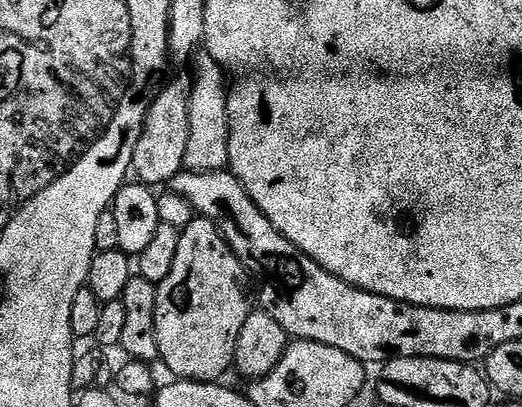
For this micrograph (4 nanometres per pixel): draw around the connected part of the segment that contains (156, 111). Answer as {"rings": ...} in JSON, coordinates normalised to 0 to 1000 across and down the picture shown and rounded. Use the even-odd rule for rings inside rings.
{"rings":[[[362,192],[333,194],[316,206],[295,243],[293,258],[284,268],[284,287],[276,297],[276,317],[268,346],[261,356],[257,378],[255,428],[262,447],[282,455],[295,450],[324,452],[330,435],[337,435],[356,408],[356,378],[360,376],[360,342],[364,327],[364,219],[368,204]]]}

